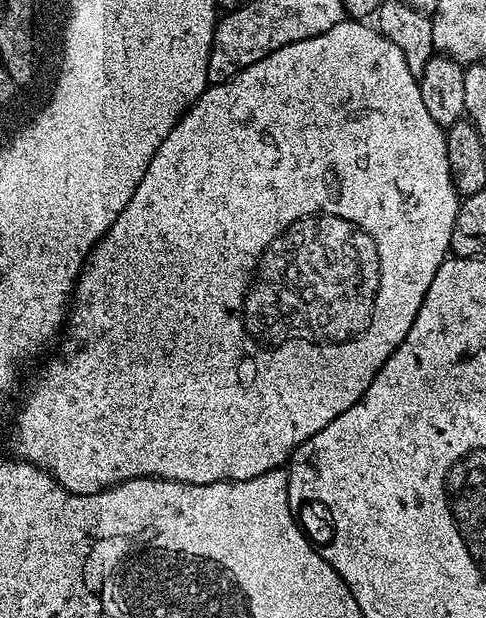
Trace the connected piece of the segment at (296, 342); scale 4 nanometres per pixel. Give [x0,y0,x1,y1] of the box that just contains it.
[20,18,460,484]

